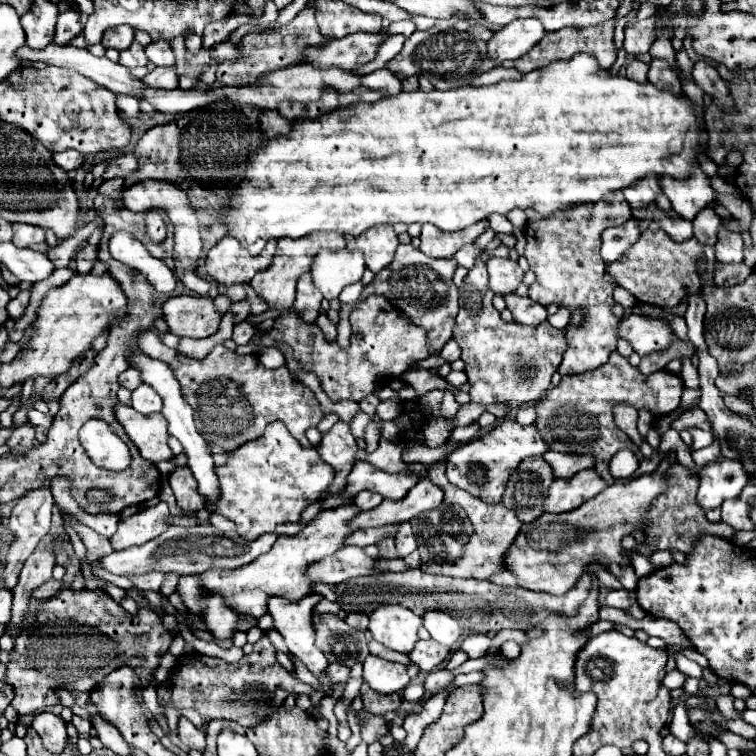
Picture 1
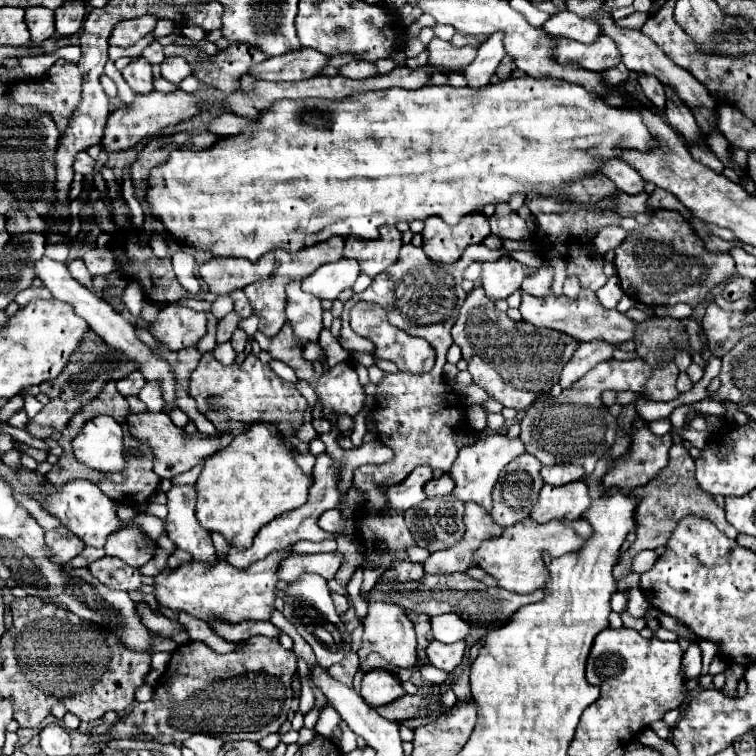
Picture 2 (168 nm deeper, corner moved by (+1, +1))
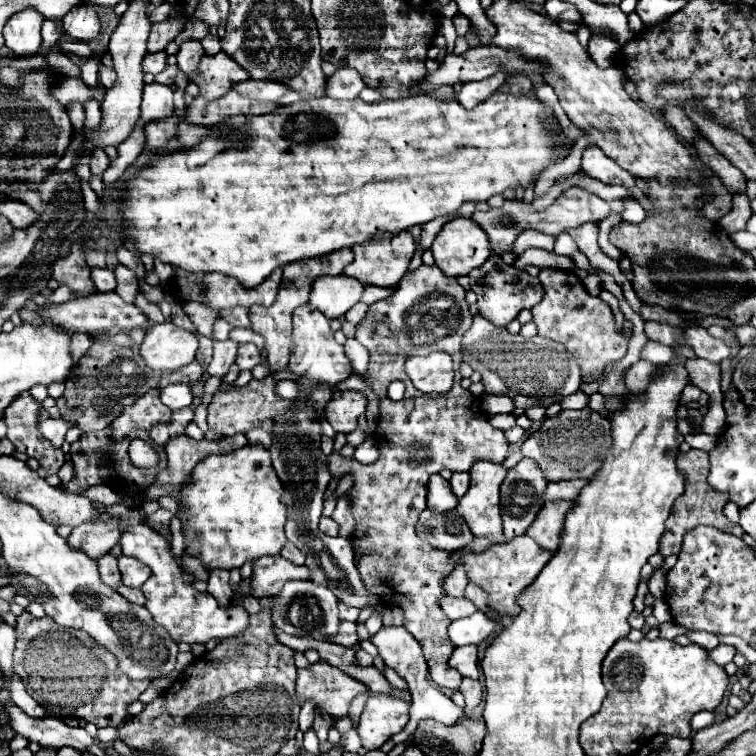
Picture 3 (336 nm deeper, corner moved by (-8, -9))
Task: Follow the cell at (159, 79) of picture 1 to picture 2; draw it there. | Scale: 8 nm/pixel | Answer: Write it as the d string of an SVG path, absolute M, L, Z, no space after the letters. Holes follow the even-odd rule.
M172 56L172 58L166 58L164 62L162 62L162 76L166 78L166 80L170 80L170 82L174 82L174 84L180 84L186 76L190 76L192 74L192 68L190 68L190 64L186 62L186 58L182 58L182 56Z

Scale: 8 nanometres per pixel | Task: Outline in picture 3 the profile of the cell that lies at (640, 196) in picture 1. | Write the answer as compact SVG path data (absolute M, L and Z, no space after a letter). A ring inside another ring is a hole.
M587 148L583 152L583 162L581 168L587 176L601 180L603 184L613 184L613 186L625 186L627 190L635 188L635 178L619 168L613 160L609 160L599 148Z

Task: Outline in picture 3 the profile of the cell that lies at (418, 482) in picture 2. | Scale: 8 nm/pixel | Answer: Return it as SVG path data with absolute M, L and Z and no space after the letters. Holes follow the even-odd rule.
M433 474L427 486L427 508L431 512L445 512L455 506L457 506L457 498L453 496L449 482L443 480L439 474Z

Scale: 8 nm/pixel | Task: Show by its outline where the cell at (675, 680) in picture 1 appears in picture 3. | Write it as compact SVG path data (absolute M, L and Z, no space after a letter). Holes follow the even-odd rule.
M721 644L721 646L717 646L715 650L711 650L711 652L707 652L707 654L709 654L709 660L713 660L713 662L719 664L719 666L725 666L727 662L733 660L735 652L737 652L737 650L735 650L733 646L725 646L725 644Z

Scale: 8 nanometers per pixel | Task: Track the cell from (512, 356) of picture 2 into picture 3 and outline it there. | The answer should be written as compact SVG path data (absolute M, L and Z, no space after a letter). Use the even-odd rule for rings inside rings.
M477 314L473 326L463 336L463 362L467 362L475 372L481 374L481 384L487 394L509 396L517 410L527 410L533 406L549 408L553 402L577 392L581 386L581 368L577 360L549 338L523 338L521 334L511 334L507 328L495 326L485 316Z

